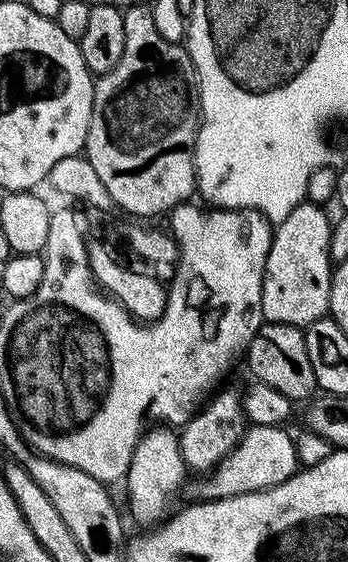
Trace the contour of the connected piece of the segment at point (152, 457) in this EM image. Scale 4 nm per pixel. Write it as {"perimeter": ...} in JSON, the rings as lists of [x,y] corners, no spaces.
{"perimeter":[[[164,424],[145,429],[134,448],[134,456],[126,475],[128,510],[132,513],[133,520],[144,526],[140,528],[155,528],[169,517],[173,509],[172,501],[184,482],[184,474],[186,475],[186,467],[177,431]]]}

